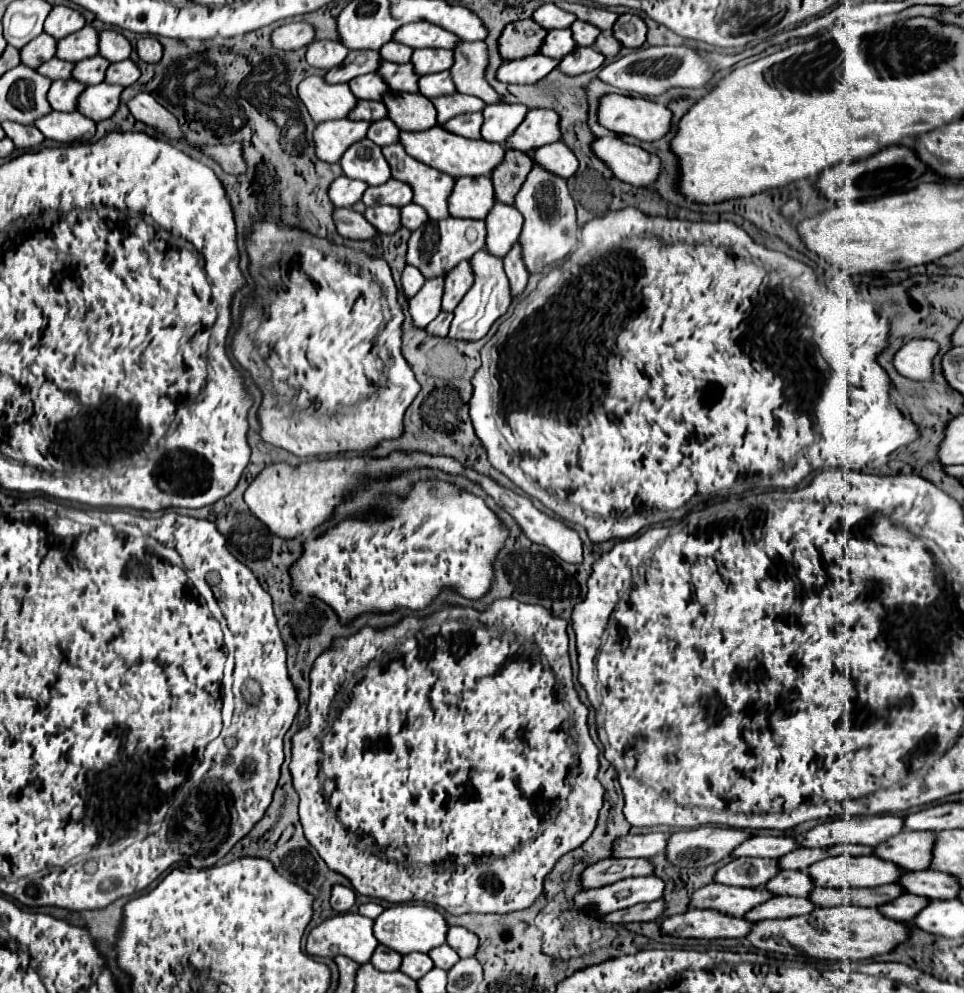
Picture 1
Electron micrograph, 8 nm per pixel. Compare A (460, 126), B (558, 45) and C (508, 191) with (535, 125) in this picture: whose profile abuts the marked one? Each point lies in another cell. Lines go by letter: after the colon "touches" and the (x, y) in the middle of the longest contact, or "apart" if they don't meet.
A: apart
B: apart
C: touches (517, 149)

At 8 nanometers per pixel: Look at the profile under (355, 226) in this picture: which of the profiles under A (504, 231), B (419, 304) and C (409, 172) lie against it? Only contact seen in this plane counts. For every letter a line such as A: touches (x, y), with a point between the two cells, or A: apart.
A: apart
B: apart
C: apart

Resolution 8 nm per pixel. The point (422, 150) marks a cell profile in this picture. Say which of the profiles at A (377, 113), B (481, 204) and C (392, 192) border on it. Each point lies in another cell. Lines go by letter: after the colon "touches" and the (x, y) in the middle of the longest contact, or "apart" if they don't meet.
A: apart
B: touches (472, 176)
C: apart

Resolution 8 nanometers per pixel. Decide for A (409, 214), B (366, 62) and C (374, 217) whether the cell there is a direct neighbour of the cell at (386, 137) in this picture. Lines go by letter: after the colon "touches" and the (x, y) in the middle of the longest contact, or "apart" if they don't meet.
A: apart
B: apart
C: apart

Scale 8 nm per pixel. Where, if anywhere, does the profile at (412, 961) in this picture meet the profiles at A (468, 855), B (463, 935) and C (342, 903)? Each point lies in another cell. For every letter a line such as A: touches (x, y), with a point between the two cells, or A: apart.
A: apart
B: apart
C: apart

